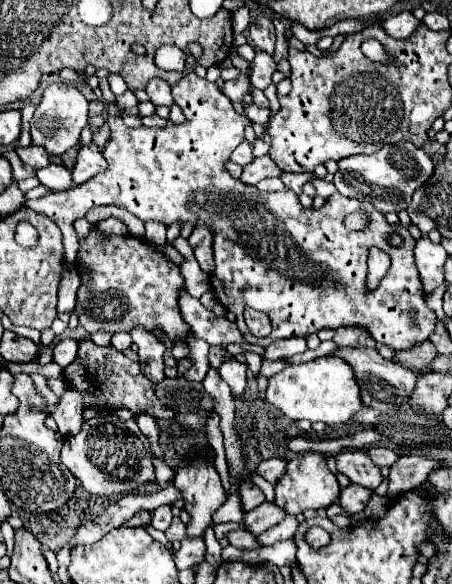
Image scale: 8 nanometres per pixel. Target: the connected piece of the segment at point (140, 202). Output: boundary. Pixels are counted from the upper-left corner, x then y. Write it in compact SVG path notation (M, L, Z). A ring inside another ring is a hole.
M190 73L184 79L180 79L172 86L174 103L182 109L186 115L186 123L182 125L166 125L162 129L158 127L138 127L130 129L122 123L120 117L108 117L108 125L112 131L112 137L104 149L104 157L108 161L108 169L92 179L88 179L84 185L66 189L62 193L50 193L40 199L26 201L26 207L30 207L36 213L42 213L50 217L62 231L64 239L64 259L70 265L76 265L76 251L78 251L78 235L72 231L72 223L78 217L84 217L92 207L100 205L116 205L124 207L126 211L134 213L142 221L160 221L164 225L170 225L174 221L190 221L190 223L208 223L214 227L214 261L216 269L210 275L210 283L214 289L214 295L218 301L236 315L236 325L244 339L252 345L268 347L276 339L288 339L288 337L306 337L312 333L318 333L322 329L338 329L338 327L362 327L370 333L370 337L376 343L382 343L394 351L402 351L408 347L414 347L416 343L424 343L432 335L432 327L436 327L436 315L428 307L424 299L424 289L420 287L420 275L414 265L414 237L408 233L406 227L398 225L392 227L386 217L372 207L368 201L358 201L350 197L342 197L340 193L334 193L326 199L326 203L320 209L306 209L300 205L298 195L290 189L282 193L260 193L252 185L244 185L240 181L234 181L230 173L226 171L226 161L230 153L244 141L244 129L250 123L246 115L240 115L234 111L230 99L208 79L200 79L198 75ZM366 209L370 213L370 225L364 231L348 231L344 227L346 213ZM390 231L398 231L404 237L402 247L390 247L386 243L386 235ZM372 247L382 249L390 255L392 265L380 285L374 291L366 289L366 273L368 273L368 251ZM244 307L252 307L256 311L262 311L270 317L272 333L264 339L252 337L246 329L242 311Z

